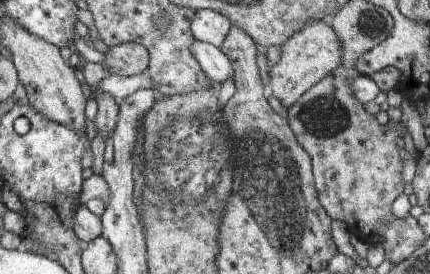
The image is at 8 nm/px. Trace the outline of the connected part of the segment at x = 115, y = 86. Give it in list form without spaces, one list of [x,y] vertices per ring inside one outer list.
[[[146,71],[133,74],[133,76],[121,76],[121,75],[111,75],[101,80],[94,88],[95,93],[107,93],[113,96],[113,98],[127,98],[131,96],[134,92],[141,89],[151,89],[154,90],[154,81],[149,73]]]

